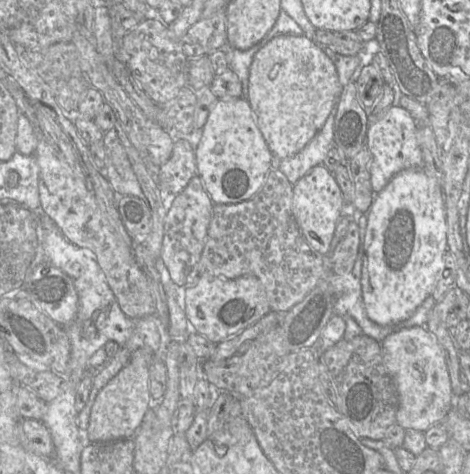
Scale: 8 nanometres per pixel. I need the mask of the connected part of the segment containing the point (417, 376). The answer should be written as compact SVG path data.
M414 326L391 333L382 342L384 366L396 388L396 423L403 429L425 432L444 420L453 408L453 392L444 352L425 326Z

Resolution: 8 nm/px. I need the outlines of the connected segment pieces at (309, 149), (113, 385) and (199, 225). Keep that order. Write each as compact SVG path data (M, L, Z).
M339 97L336 99L323 127L312 140L297 154L280 161L278 169L280 169L293 186L312 168L323 164L328 151L335 146L334 119L337 113L338 99Z
M147 350L132 353L130 361L98 393L93 404L87 432L86 443L113 442L132 438L137 432L145 413L151 405L149 392L149 366L152 357Z
M198 175L176 197L167 211L164 223L164 238L161 259L166 265L172 281L177 286L191 286L200 277L199 263L206 243L214 203L205 190Z

